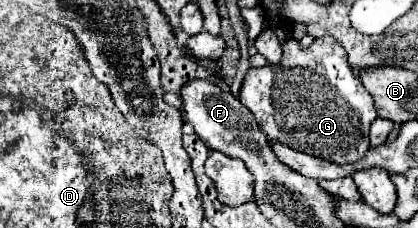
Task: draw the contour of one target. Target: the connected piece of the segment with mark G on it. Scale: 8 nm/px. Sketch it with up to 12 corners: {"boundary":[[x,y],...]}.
{"boundary":[[285,38],[239,100],[261,130],[339,164],[369,148],[371,94],[343,47]]}

